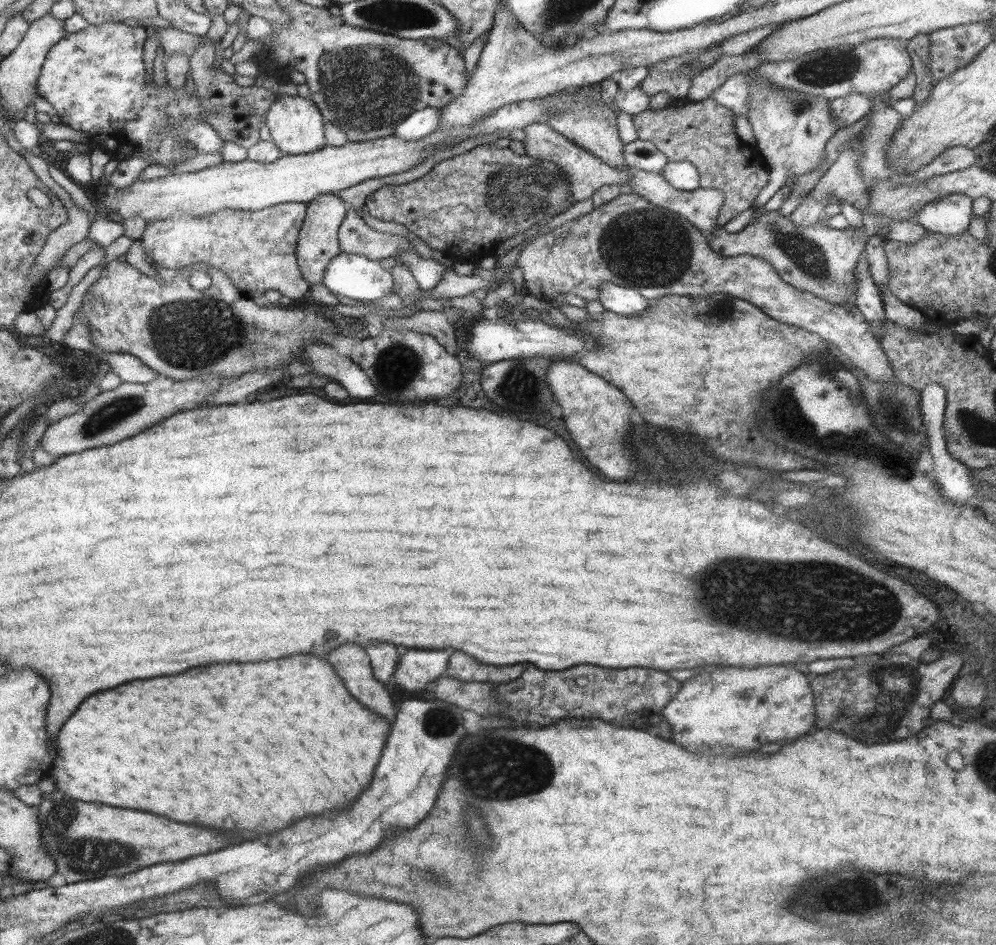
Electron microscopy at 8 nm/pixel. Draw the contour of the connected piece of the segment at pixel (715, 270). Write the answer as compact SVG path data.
M626 191L590 213L580 215L562 226L555 227L550 233L538 236L520 252L518 261L513 263L512 267L522 270L523 288L528 291L527 295L547 302L556 299L560 294L578 296L586 302L598 301L602 284L608 282L636 289L644 299L650 301L670 295L691 298L708 297L717 293L732 295L752 303L778 322L817 334L834 347L851 367L860 370L868 379L888 385L898 383L889 356L882 350L881 344L871 331L872 325L854 303L846 306L834 305L805 290L798 290L786 283L770 262L762 257L750 253L733 257L717 254L710 246L706 234L702 234L686 217L670 210L668 206L661 207L651 203L634 192Z

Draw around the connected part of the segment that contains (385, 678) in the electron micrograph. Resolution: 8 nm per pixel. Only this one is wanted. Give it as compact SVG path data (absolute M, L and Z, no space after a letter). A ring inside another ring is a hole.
M370 642L365 650L372 659L373 674L382 682L391 684L398 661L401 660L400 648L386 642Z

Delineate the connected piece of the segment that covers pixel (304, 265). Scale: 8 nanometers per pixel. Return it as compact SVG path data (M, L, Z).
M337 193L322 194L307 204L305 222L302 225L301 236L298 237L297 262L300 264L301 274L310 286L322 283L324 271L330 265L330 260L341 253L338 230L345 219L348 206Z

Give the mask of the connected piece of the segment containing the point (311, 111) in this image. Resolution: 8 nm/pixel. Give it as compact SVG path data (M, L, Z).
M280 95L266 114L266 125L271 138L284 155L310 154L326 146L325 118L321 109L311 100L299 95Z

